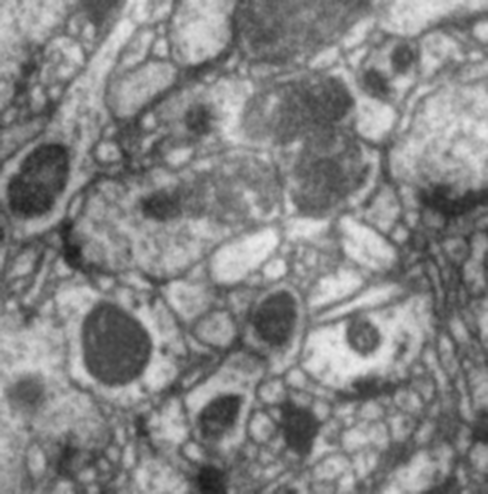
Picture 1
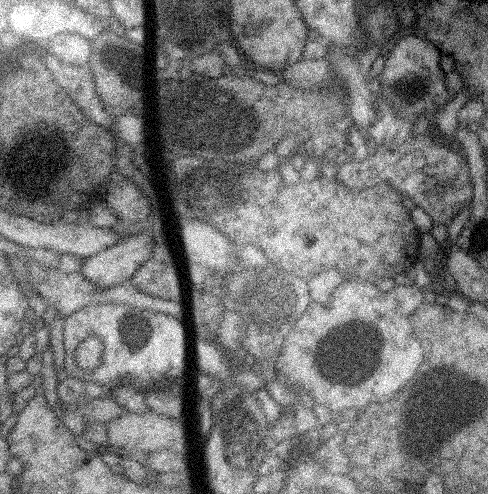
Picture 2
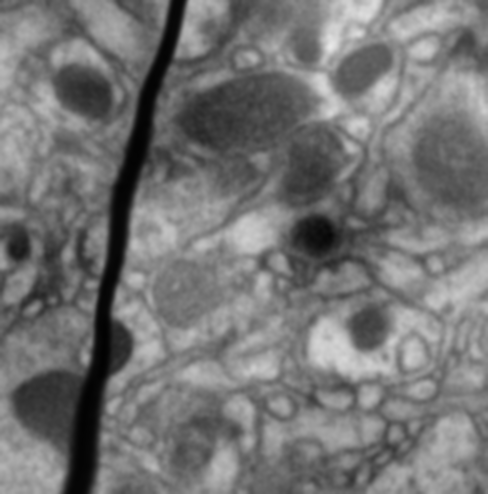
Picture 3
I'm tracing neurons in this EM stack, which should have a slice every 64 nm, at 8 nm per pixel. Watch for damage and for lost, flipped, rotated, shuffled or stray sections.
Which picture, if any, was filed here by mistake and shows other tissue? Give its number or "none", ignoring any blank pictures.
none

